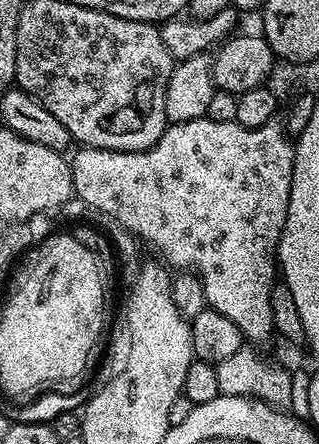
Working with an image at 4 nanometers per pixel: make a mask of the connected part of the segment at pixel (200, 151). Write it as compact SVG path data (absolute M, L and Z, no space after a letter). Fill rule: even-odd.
M210 118L195 119L194 121L182 121L181 123L169 123L165 127L162 137L153 147L147 147L145 151L111 151L110 149L98 149L97 147L81 146L76 156L71 156L72 165L72 190L75 198L81 199L88 207L101 211L101 216L113 219L118 225L122 225L131 235L136 236L141 244L153 247L159 258L169 268L176 271L193 271L202 281L202 289L206 293L208 307L213 311L222 313L243 333L249 344L259 345L268 338L273 338L272 314L270 313L270 293L272 286L278 282L278 248L280 246L280 231L284 228L288 202L290 201L290 185L292 184L292 170L294 169L293 140L285 124L273 121L257 127L243 127L235 121L214 121Z

